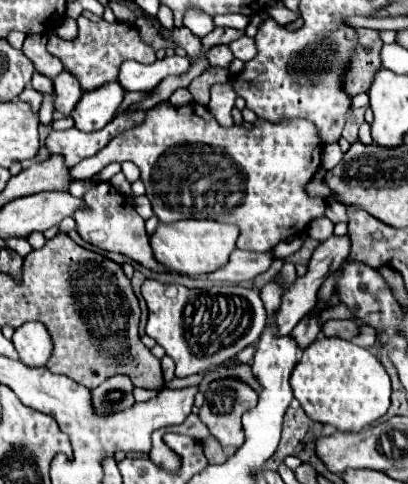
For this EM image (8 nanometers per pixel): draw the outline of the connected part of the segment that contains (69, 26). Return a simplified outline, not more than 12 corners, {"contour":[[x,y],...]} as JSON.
{"contour":[[67,17],[65,23],[55,29],[63,39],[77,37],[77,21]]}

